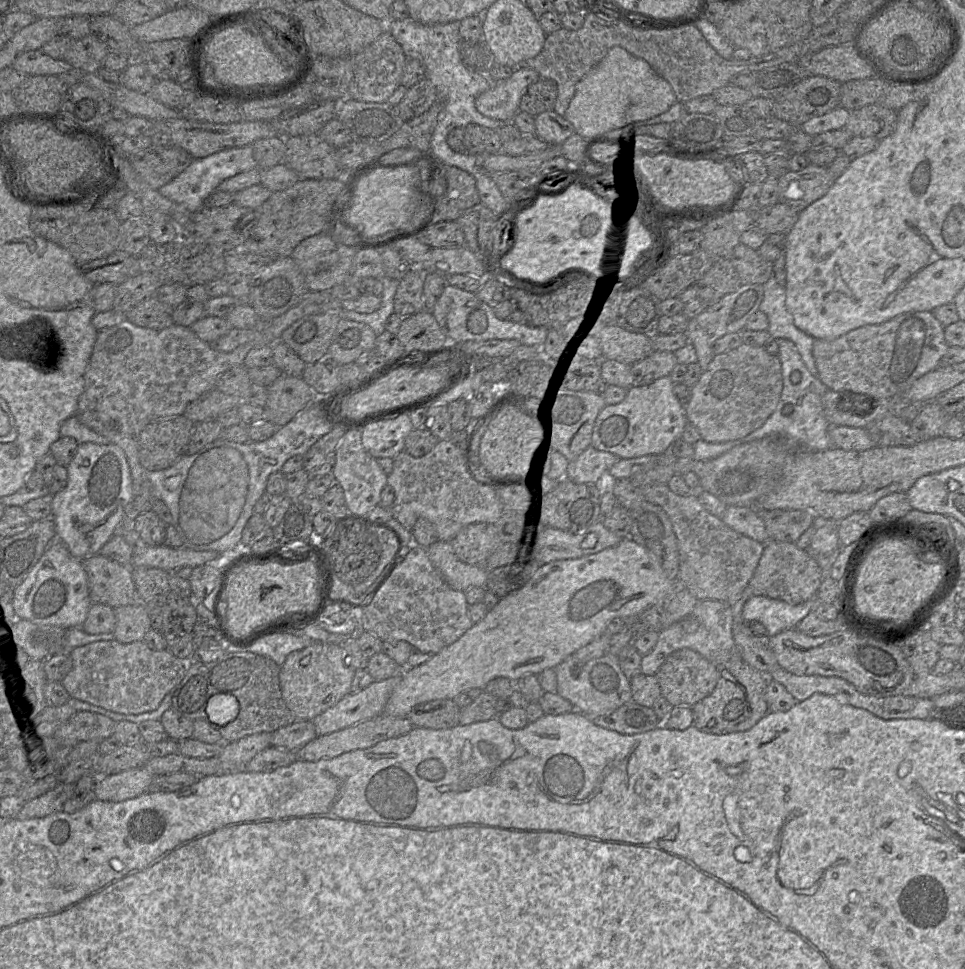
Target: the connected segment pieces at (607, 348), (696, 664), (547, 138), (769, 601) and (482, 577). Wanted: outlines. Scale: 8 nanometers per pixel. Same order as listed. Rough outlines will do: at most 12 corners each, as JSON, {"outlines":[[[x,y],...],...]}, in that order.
{"outlines":[[[607,326],[604,359],[633,365],[652,352],[651,336]],[[682,648],[655,676],[673,707],[692,707],[713,692],[715,664]],[[553,110],[534,118],[536,136],[561,145],[575,133]],[[817,594],[792,605],[753,596],[744,621],[758,621],[772,637],[795,628],[817,605]],[[450,541],[426,550],[451,588],[485,587],[488,572],[461,561]]]}

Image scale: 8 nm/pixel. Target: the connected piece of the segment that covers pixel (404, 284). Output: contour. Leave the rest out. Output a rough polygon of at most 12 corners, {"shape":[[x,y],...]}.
{"shape":[[414,267],[394,295],[401,318],[424,310],[424,273]]}

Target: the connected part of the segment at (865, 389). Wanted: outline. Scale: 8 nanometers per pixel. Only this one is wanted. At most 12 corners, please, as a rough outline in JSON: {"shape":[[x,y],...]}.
{"shape":[[910,312],[815,339],[837,392],[898,399],[941,365],[944,326]]}

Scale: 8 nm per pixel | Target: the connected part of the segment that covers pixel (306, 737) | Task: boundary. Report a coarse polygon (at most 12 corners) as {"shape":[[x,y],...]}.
{"shape":[[311,720],[271,733],[271,746],[296,751],[317,737]]}

